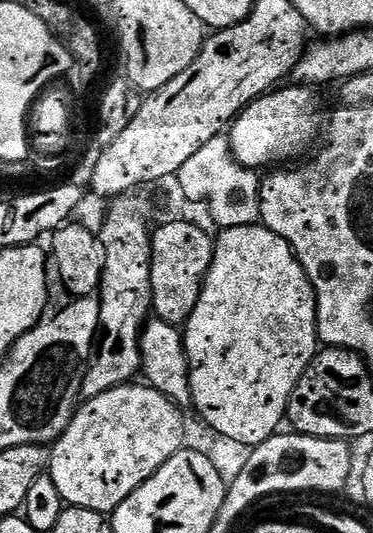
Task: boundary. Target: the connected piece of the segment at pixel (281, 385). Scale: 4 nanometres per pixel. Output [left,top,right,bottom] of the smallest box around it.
[184,223,319,446]

